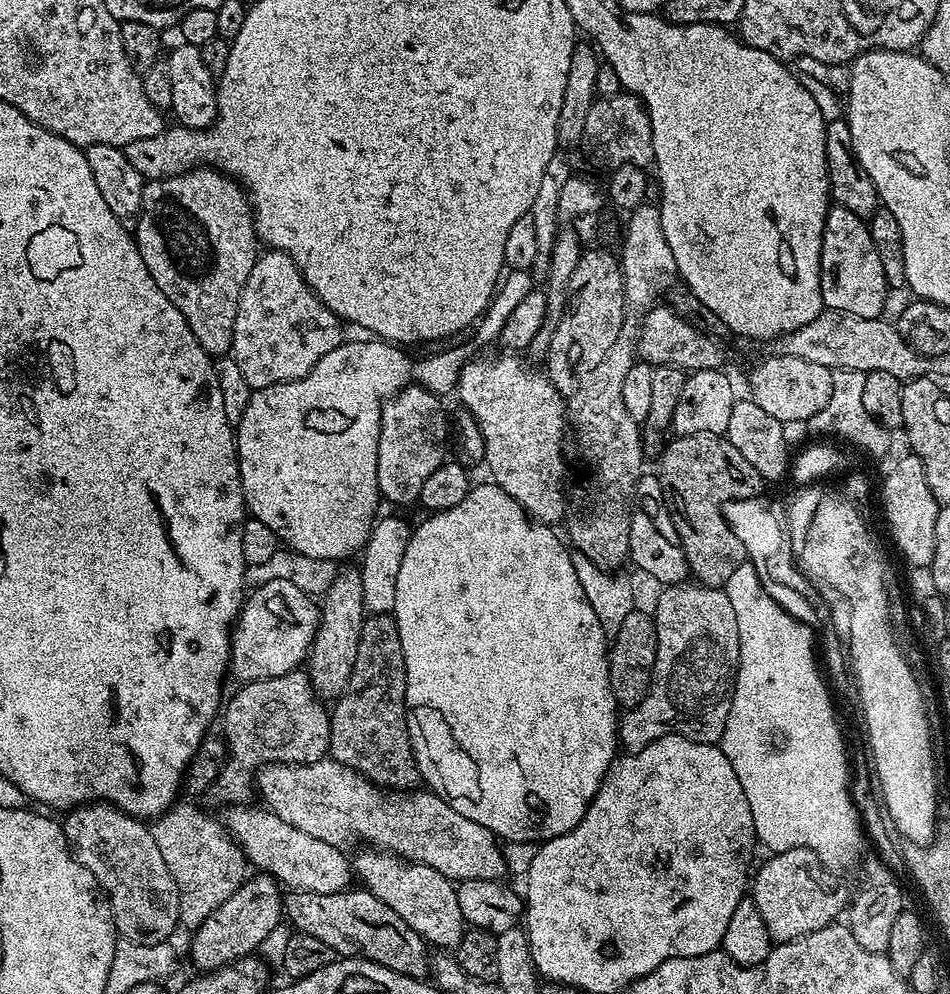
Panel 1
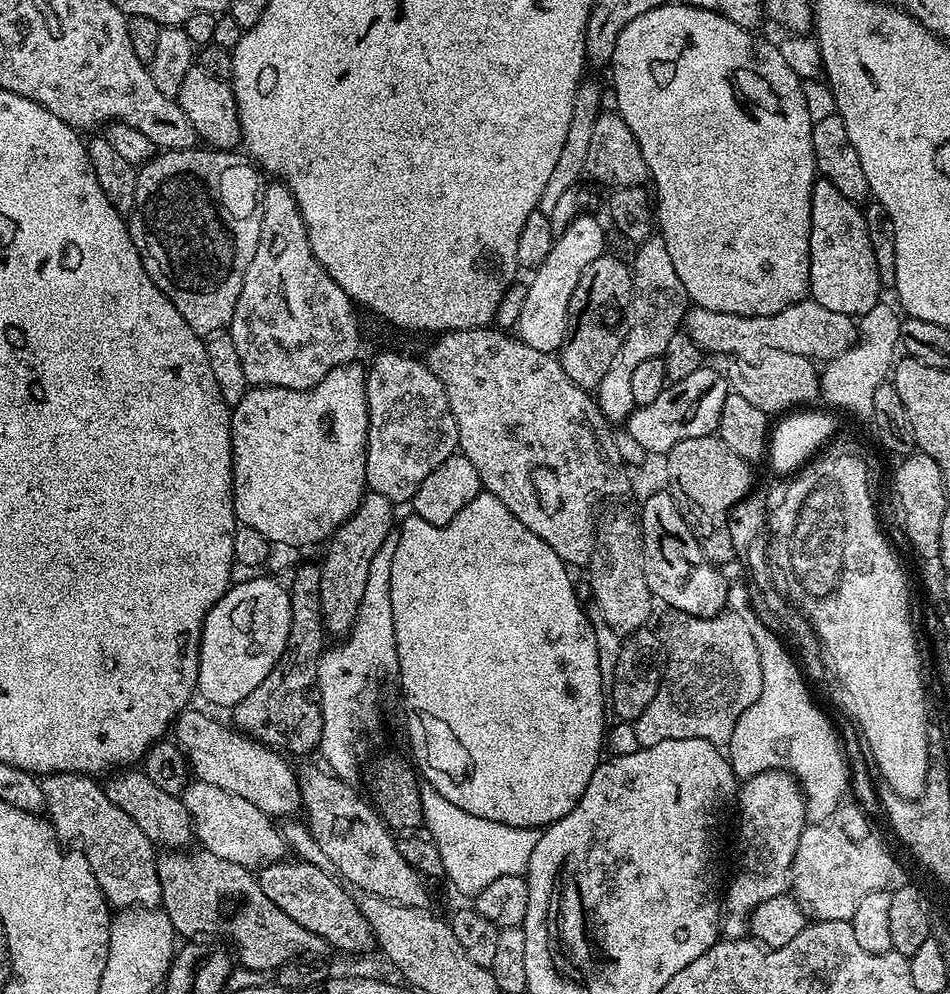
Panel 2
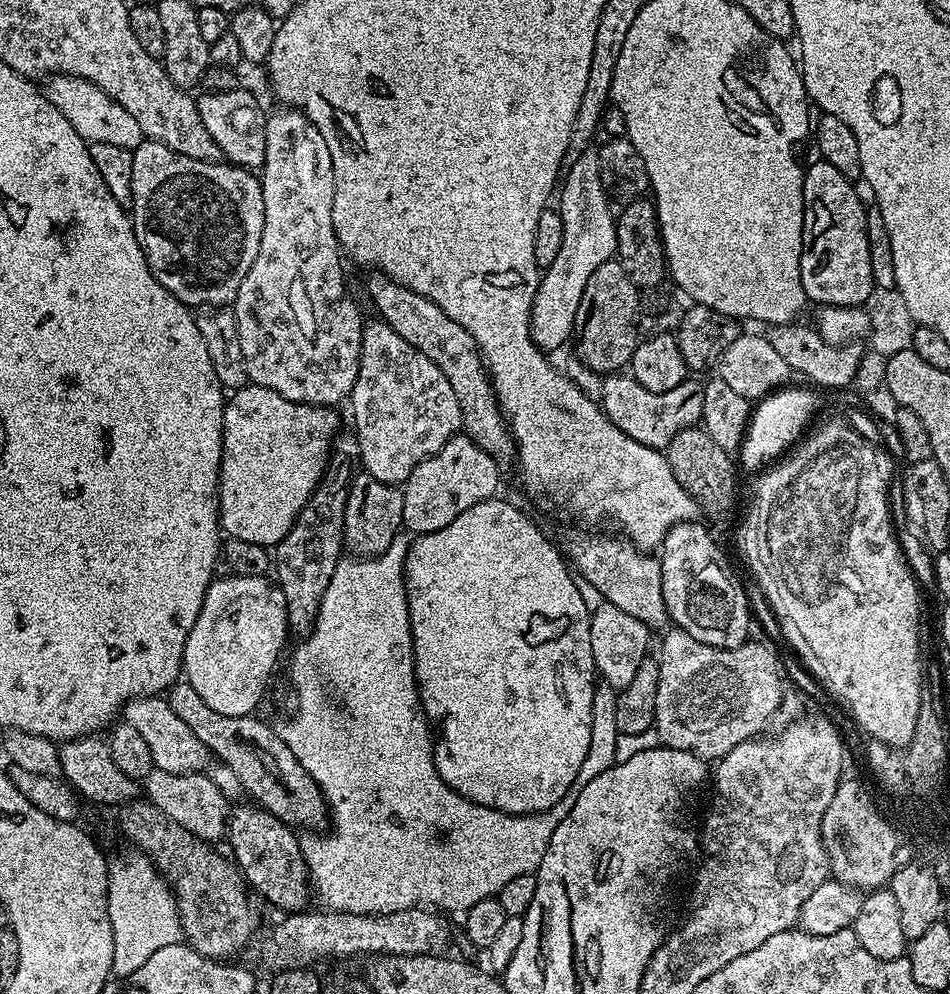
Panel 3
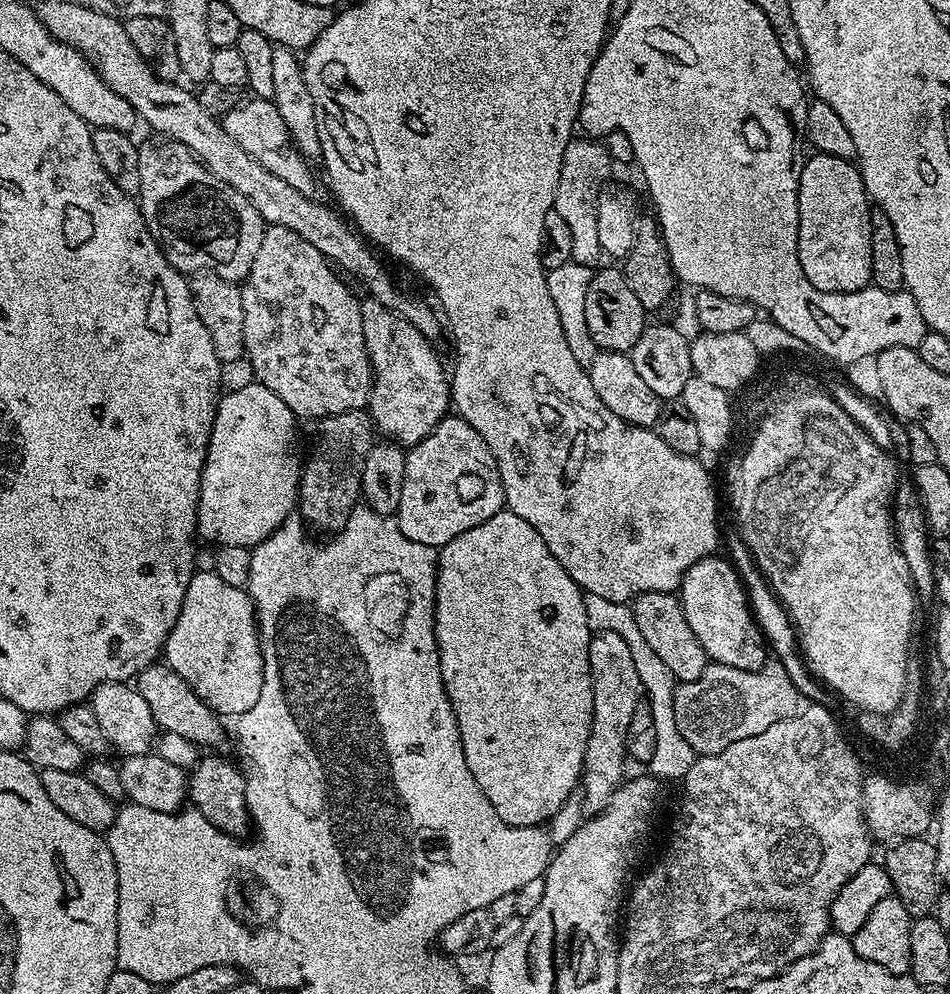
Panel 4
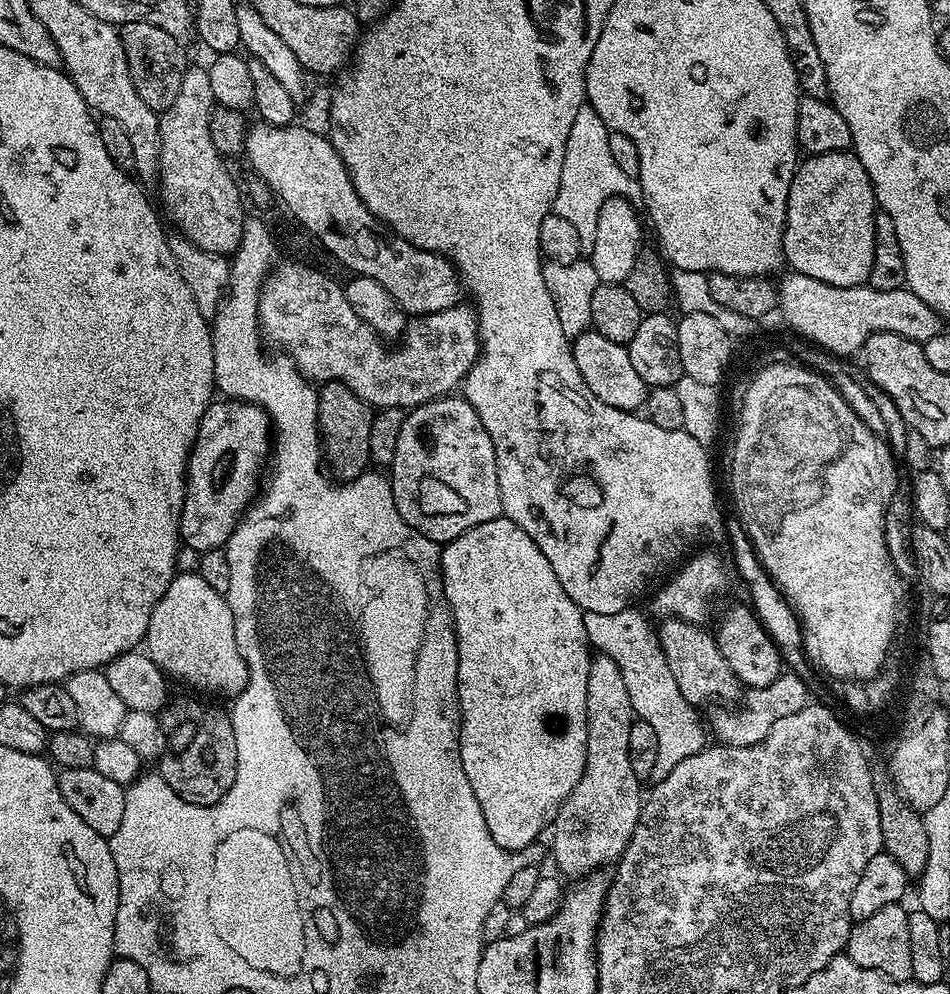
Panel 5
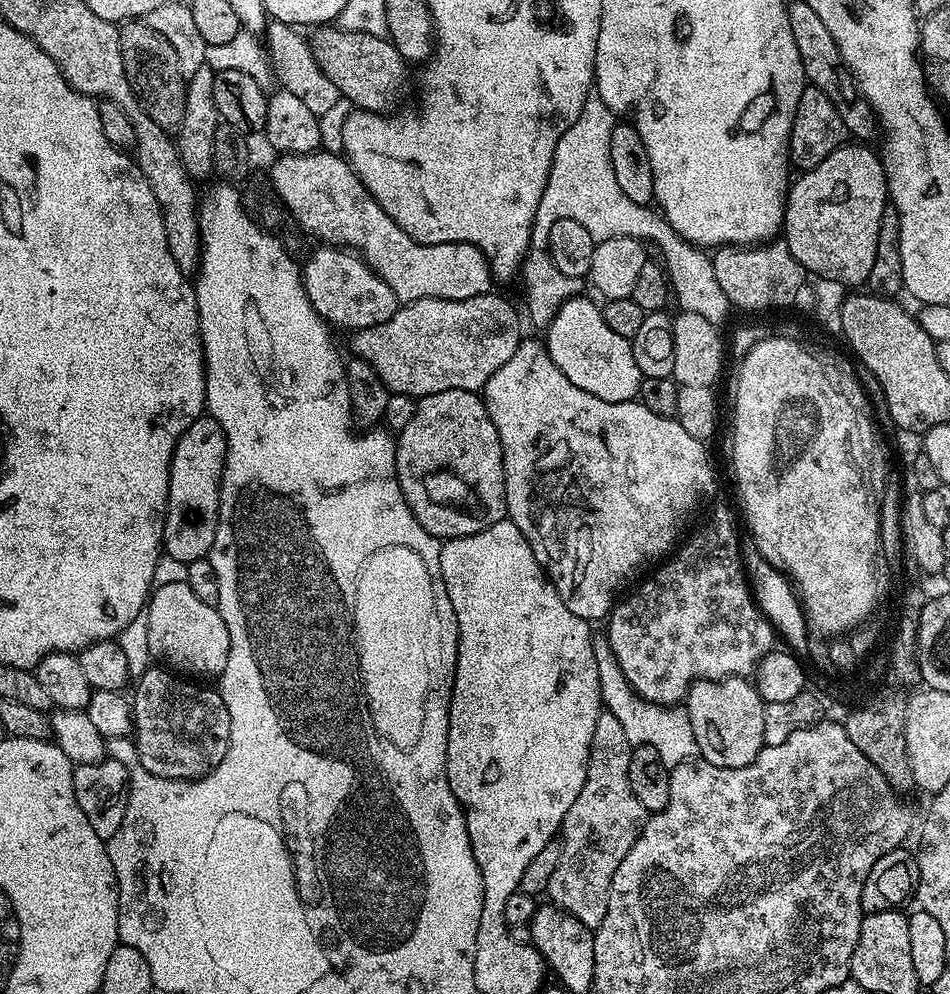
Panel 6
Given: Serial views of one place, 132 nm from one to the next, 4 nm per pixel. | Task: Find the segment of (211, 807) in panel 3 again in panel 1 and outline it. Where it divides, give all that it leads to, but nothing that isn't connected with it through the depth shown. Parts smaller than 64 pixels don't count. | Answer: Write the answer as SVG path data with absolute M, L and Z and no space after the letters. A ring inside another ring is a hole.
M229 807L226 831L243 850L245 861L256 867L253 869L263 870L285 889L294 892L334 894L345 891L353 883L354 872L349 857L347 860L341 849L330 846L330 842L322 842L322 838L306 834L306 830L298 830L298 826L290 826L290 822L282 822L282 818L268 811L267 807L252 807Z

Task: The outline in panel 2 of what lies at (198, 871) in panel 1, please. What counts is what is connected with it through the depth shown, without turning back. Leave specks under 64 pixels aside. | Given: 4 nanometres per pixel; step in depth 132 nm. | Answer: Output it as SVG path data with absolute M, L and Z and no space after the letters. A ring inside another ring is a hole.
M120 770L109 775L107 780L108 784L103 785L103 790L110 802L126 810L126 814L130 814L134 822L138 822L138 830L142 830L142 834L146 834L146 838L150 838L153 845L164 850L184 850L191 845L188 843L193 843L192 819L188 816L180 796L166 794L166 790L154 786L154 782L147 780L140 770Z

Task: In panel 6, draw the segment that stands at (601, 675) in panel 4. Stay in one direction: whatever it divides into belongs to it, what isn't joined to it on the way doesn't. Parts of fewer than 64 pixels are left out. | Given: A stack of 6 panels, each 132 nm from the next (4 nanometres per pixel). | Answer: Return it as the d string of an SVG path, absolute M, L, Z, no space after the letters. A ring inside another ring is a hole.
M601 711L598 722L594 722L594 738L590 746L586 782L578 798L574 798L574 806L566 810L566 818L560 823L558 841L561 844L561 860L555 867L554 874L550 875L546 896L557 908L578 918L578 922L593 930L600 925L602 918L606 918L608 891L612 888L612 879L618 866L622 866L622 858L630 854L630 846L634 846L641 830L644 829L644 807L630 790L630 758L633 747L626 730L622 730L622 722L618 722L612 712Z

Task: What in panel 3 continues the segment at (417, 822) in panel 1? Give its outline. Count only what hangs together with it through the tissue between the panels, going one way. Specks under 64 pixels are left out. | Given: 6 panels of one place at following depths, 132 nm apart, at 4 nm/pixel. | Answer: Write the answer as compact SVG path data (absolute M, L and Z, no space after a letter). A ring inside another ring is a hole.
M163 695L140 696L131 700L122 709L123 723L134 726L138 734L142 734L142 742L146 742L150 750L152 766L155 770L166 770L170 774L186 774L187 772L203 773L210 764L210 753L202 742L198 742L194 732L174 714Z

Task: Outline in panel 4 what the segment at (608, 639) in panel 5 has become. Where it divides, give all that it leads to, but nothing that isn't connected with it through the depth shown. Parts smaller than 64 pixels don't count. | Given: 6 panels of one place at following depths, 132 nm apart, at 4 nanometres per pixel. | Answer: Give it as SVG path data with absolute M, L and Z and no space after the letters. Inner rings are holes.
M587 594L584 597L584 605L586 606L588 627L592 629L593 633L613 632L626 638L626 644L630 646L643 695L646 697L646 703L650 706L651 713L654 714L656 742L654 754L646 761L647 771L661 782L667 782L667 780L683 781L690 766L694 766L694 762L698 759L698 753L692 749L690 742L686 742L686 738L682 738L682 734L678 730L678 722L674 722L672 695L676 693L678 681L672 675L670 666L665 666L662 663L662 658L658 658L658 654L654 654L654 650L650 650L646 638L642 638L642 634L638 630L638 622L634 622L634 614L628 604L610 602L608 598L598 598L598 594Z

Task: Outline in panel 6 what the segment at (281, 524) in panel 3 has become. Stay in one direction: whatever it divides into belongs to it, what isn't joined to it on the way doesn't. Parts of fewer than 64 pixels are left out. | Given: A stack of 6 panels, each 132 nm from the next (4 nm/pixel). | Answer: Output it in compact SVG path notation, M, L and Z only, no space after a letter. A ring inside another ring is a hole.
M202 415L196 419L178 438L178 446L172 455L170 462L170 482L168 483L168 512L164 515L164 543L163 554L178 558L184 565L195 560L203 560L207 557L212 543L216 527L220 521L220 475L224 469L226 458L226 438L222 426L210 415Z

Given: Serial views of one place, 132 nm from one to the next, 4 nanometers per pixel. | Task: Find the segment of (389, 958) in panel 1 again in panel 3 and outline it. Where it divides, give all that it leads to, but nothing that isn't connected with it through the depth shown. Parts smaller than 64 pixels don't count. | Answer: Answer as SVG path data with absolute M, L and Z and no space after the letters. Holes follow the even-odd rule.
M244 802L231 809L228 817L227 840L229 846L232 847L231 859L240 869L240 873L244 875L244 883L248 885L249 889L256 891L257 888L274 907L285 908L283 911L288 914L297 913L309 907L310 877L308 867L300 849L297 833L289 825L282 823L278 818L274 818L274 814L270 814L255 803Z

